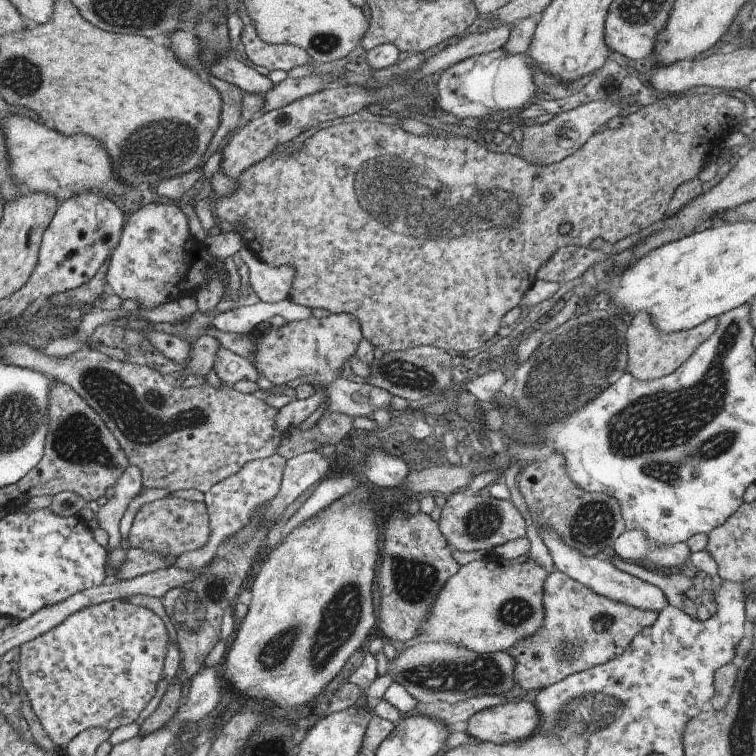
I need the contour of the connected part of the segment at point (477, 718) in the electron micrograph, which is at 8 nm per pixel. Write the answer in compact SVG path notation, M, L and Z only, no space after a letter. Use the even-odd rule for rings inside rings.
M527 698L523 701L510 699L504 704L480 710L467 720L464 727L466 734L474 739L510 744L534 736L540 724L542 716L536 704Z

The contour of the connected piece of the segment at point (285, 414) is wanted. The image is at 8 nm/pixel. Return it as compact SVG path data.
M315 392L308 400L294 398L294 400L291 400L278 410L278 414L276 414L276 428L278 428L280 432L285 433L295 429L304 422L320 404L326 404L328 400L329 398L326 398L326 396L320 394L320 392Z

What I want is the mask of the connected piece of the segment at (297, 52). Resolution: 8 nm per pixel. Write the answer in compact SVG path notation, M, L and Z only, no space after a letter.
M248 19L245 21L241 41L250 62L267 68L270 72L277 70L286 72L298 68L298 66L306 66L306 64L315 65L313 59L306 54L306 50L302 50L298 46L262 42L260 36L256 34L254 24Z

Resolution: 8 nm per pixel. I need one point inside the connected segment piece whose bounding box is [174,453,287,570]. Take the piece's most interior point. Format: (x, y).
(231, 502)

